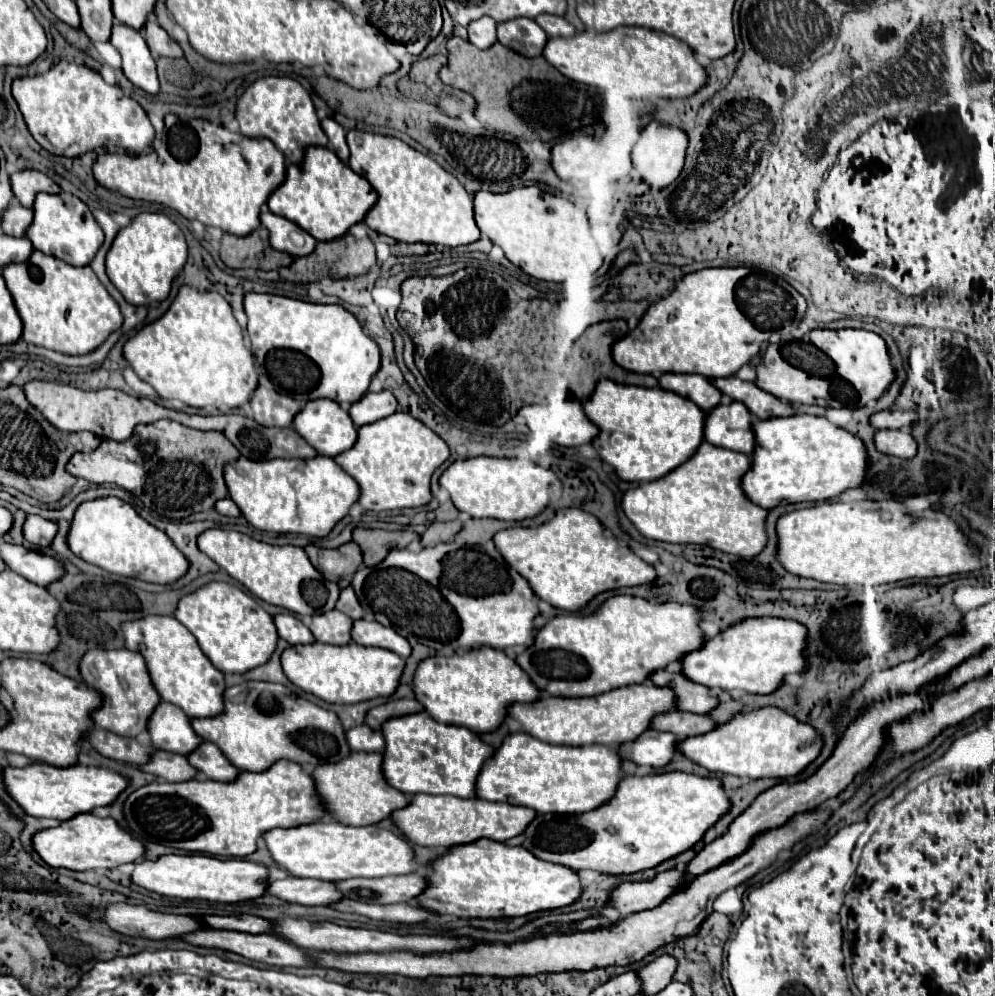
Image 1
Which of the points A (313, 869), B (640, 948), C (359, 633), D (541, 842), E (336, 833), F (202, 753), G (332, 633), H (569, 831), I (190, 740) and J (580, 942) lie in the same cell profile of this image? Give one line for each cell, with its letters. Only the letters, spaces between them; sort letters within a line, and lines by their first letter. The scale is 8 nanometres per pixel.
A E
B J
C
D H
F
G
I

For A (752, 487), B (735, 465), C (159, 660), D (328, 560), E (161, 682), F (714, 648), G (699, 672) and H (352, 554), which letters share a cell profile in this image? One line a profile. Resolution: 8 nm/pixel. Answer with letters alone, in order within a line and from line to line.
A
B
C E
D H
F G

